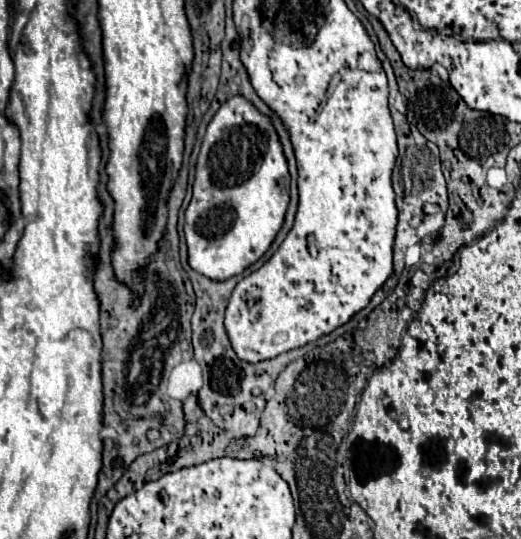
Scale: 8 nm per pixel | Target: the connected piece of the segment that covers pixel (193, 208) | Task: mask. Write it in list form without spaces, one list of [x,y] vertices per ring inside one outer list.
[[[243,95],[229,97],[207,125],[207,133],[203,137],[201,153],[197,159],[193,199],[185,211],[185,239],[189,247],[189,265],[201,275],[219,281],[243,273],[271,247],[273,239],[277,237],[285,219],[285,211],[289,207],[289,193],[291,175],[273,121]]]

